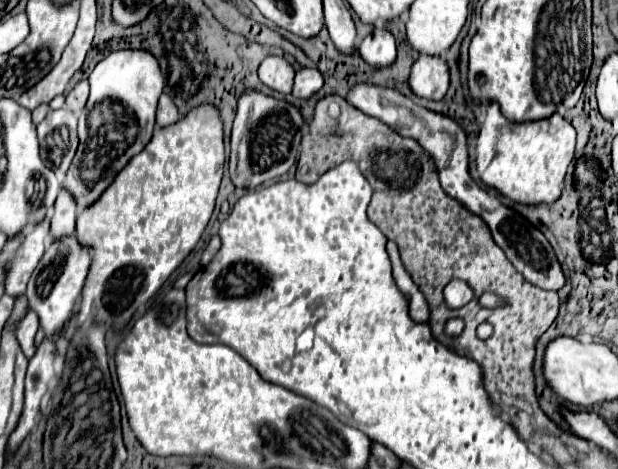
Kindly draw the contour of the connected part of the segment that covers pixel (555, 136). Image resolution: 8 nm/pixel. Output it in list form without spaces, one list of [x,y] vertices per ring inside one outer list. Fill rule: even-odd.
[[[488,104],[486,122],[476,144],[474,176],[496,194],[524,206],[554,206],[562,194],[566,168],[574,156],[576,130],[560,114],[546,120],[514,124],[500,114],[498,104]]]

